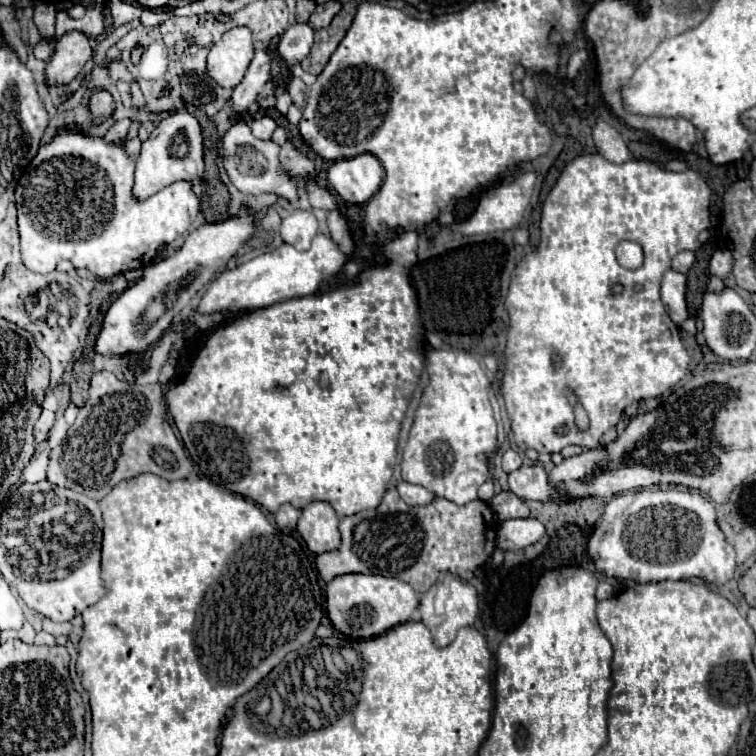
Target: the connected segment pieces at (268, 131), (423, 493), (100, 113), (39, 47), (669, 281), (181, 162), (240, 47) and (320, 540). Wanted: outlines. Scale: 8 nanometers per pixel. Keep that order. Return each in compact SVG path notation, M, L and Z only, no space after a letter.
M265 115L265 117L259 117L259 119L255 119L255 121L251 123L251 131L253 131L253 135L259 137L259 139L271 139L275 127L277 127L277 123L275 123L271 117L267 117L267 115Z
M405 481L397 483L397 491L407 505L427 505L435 499L435 495L431 491L427 491L425 487L411 485L411 483L405 483Z
M103 89L93 91L93 95L91 95L91 111L95 115L95 121L107 119L113 113L113 109L115 109L113 97L107 91L103 91Z
M41 37L41 41L33 47L33 51L35 51L35 57L37 57L37 59L47 61L47 59L51 57L51 53L53 53L53 47L51 47L51 43L49 43L45 37Z
M669 269L663 275L663 281L661 281L661 299L663 299L663 305L667 307L669 317L677 325L681 325L687 319L685 281L687 281L687 277L683 273L679 273L679 271L673 271L673 269Z
M175 111L169 113L165 119L159 121L159 125L151 131L149 139L143 143L141 155L137 159L135 169L135 197L151 197L151 193L157 193L159 189L187 179L193 185L203 177L203 135L199 121L187 113L187 111Z
M235 27L217 41L207 57L211 79L221 87L235 87L241 83L253 59L253 35L247 27Z
M325 501L309 503L297 521L297 533L307 543L307 549L313 555L335 551L339 547L339 519L335 509Z

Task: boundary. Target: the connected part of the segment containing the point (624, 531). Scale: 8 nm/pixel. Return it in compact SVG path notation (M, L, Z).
M643 489L615 495L595 525L587 549L601 575L633 579L635 583L691 577L727 583L737 565L735 549L717 525L711 501L695 491Z

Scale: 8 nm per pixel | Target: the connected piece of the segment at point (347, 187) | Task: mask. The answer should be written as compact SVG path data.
M371 153L333 161L329 169L335 169L335 173L327 177L329 185L345 203L355 205L367 203L379 191L385 175L381 161Z

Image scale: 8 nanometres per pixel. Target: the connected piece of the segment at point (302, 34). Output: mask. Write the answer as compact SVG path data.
M295 23L281 35L277 53L283 59L285 67L293 67L303 57L307 57L309 49L311 49L313 35L315 35L315 31L307 23Z

